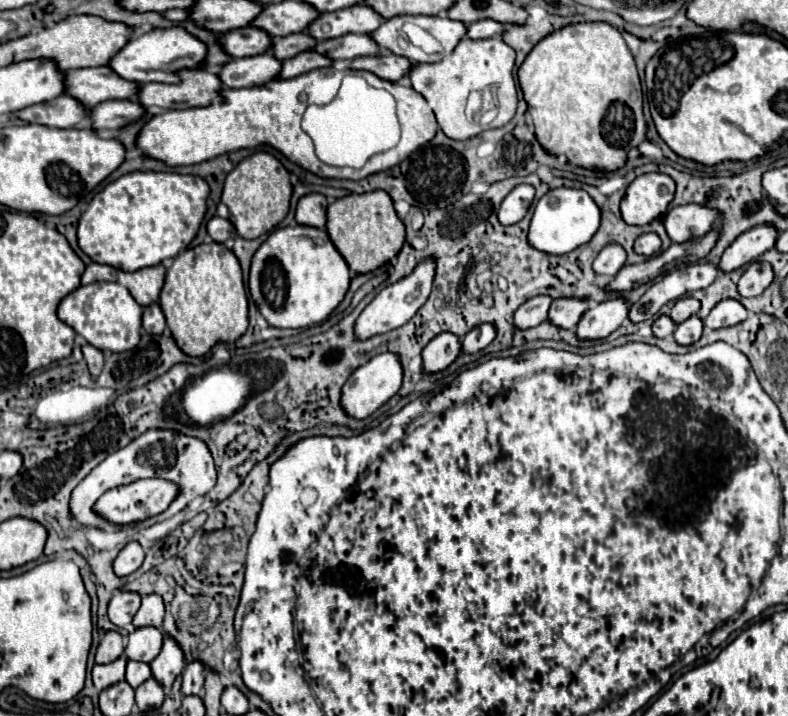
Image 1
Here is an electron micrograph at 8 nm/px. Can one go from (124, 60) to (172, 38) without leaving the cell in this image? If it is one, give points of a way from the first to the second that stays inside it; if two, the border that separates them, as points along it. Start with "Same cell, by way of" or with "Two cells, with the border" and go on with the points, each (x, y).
Same cell, by way of (140, 59)

